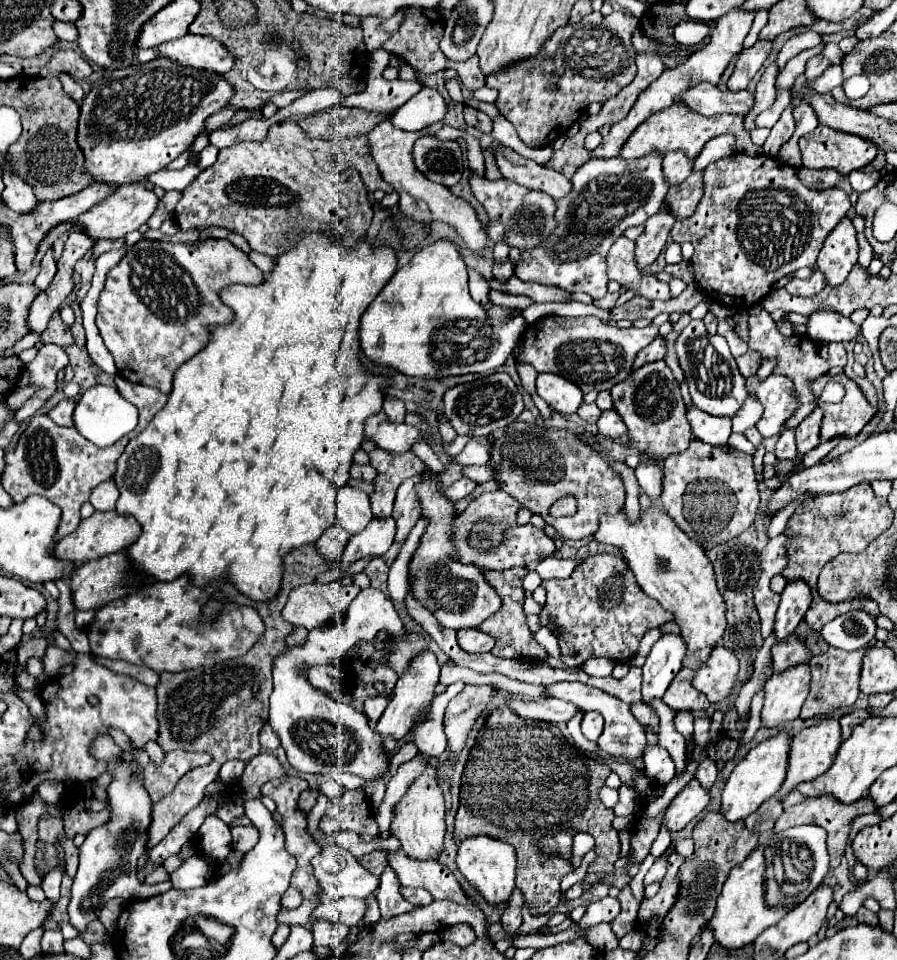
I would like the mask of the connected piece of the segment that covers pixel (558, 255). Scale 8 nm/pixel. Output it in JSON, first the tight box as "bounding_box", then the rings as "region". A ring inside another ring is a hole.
{"bounding_box":[516,153,670,301],"region":[[[650,153],[648,157],[640,157],[640,159],[610,157],[610,159],[586,161],[572,177],[574,189],[570,191],[570,195],[556,201],[558,205],[556,233],[550,237],[550,241],[544,243],[544,247],[522,253],[522,261],[516,265],[516,277],[520,277],[522,281],[538,281],[546,285],[556,285],[566,291],[582,291],[582,293],[588,293],[594,301],[602,299],[606,295],[606,285],[608,285],[606,255],[614,239],[622,235],[626,227],[642,225],[650,215],[654,215],[664,205],[664,197],[670,189],[670,183],[662,171],[662,159],[664,159],[664,153]]]}

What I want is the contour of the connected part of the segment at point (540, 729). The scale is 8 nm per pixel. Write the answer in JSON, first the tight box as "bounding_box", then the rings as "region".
{"bounding_box":[454,709,620,913],"region":[[[494,709],[492,715],[488,717],[486,721],[486,727],[480,731],[478,735],[478,743],[474,745],[474,749],[470,751],[470,759],[468,759],[468,765],[464,769],[464,775],[462,775],[462,791],[460,791],[460,809],[456,813],[456,825],[454,825],[454,835],[456,839],[466,839],[466,837],[472,837],[472,835],[488,835],[488,837],[494,837],[494,839],[500,839],[500,841],[506,841],[510,843],[512,847],[516,847],[516,855],[518,855],[518,867],[516,867],[516,887],[524,891],[524,899],[526,899],[526,905],[530,905],[532,913],[546,913],[550,911],[552,907],[558,905],[558,897],[560,897],[560,881],[564,875],[568,875],[570,871],[574,871],[572,863],[562,859],[562,857],[548,857],[546,853],[540,853],[540,847],[538,847],[538,841],[542,841],[544,837],[552,837],[552,833],[560,833],[564,829],[576,829],[576,831],[586,831],[590,833],[594,839],[596,839],[596,845],[594,845],[594,851],[596,851],[596,859],[594,863],[590,863],[588,871],[592,873],[602,873],[602,881],[604,879],[610,879],[614,875],[614,863],[618,861],[620,857],[620,837],[618,837],[618,831],[612,827],[612,819],[614,819],[614,811],[604,807],[604,803],[598,799],[598,791],[604,787],[604,781],[606,777],[610,775],[610,767],[598,759],[592,759],[588,753],[582,755],[582,751],[574,745],[570,745],[562,731],[554,725],[554,723],[548,723],[548,721],[538,721],[538,719],[522,719],[520,715],[516,715],[514,711],[510,709]]]}

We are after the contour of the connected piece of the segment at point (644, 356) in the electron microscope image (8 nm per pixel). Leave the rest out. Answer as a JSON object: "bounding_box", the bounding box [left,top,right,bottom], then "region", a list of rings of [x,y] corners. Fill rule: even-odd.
{"bounding_box":[634,335,666,369],"region":[[[658,335],[656,341],[652,341],[652,345],[644,347],[644,349],[638,353],[638,357],[636,357],[636,361],[634,361],[634,369],[642,367],[642,365],[646,365],[646,363],[650,363],[650,361],[664,359],[664,355],[666,355],[666,339],[664,339],[662,335]]]}

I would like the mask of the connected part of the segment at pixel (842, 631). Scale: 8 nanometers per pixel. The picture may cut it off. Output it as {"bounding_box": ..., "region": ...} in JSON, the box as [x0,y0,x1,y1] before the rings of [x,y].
{"bounding_box":[820,609,876,651],"region":[[[854,609],[832,619],[820,633],[828,645],[844,651],[856,651],[874,639],[876,629],[876,619],[870,613]]]}

